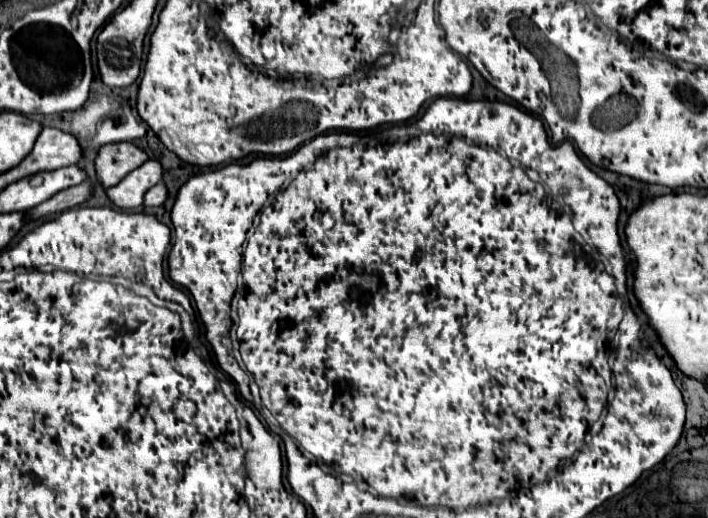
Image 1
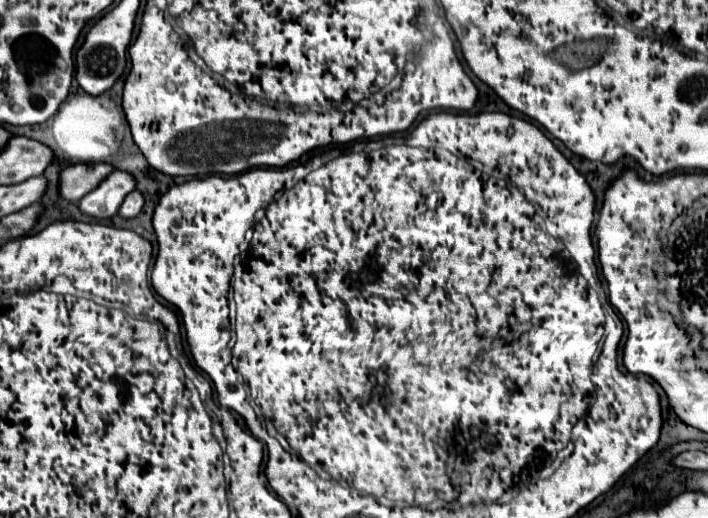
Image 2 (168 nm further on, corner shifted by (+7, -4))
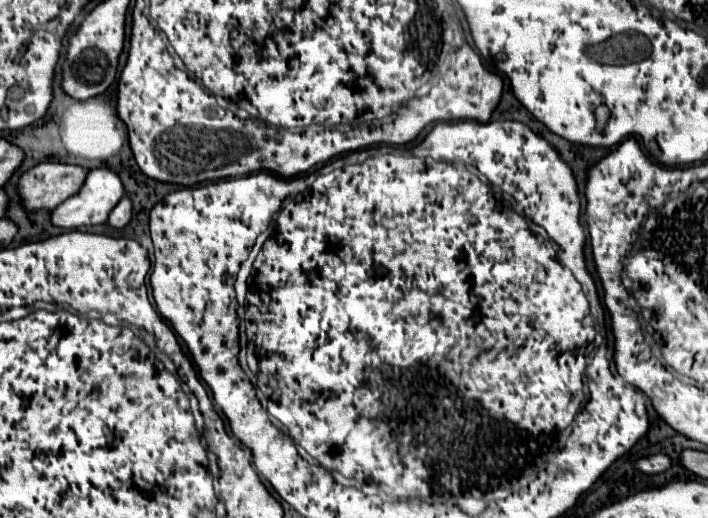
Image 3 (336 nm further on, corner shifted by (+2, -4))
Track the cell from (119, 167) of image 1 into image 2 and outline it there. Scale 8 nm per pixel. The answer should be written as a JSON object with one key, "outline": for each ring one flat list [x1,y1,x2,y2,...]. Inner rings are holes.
{"outline":[[100,162,100,164,72,164,62,170,60,178,60,196,70,202,80,202,84,194,92,192,100,180,114,172,114,166]]}

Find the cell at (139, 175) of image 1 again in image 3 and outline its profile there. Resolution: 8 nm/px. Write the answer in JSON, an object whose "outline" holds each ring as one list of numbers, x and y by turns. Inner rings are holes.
{"outline":[[109,168,89,170,81,190,51,210,51,224,57,228,67,228,67,230,103,224,107,220,109,212,115,208,117,200,121,200,121,198,123,198,123,184,115,172,111,172]]}

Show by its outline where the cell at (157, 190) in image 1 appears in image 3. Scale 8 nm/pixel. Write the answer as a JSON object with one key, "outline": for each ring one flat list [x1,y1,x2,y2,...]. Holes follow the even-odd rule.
{"outline":[[123,196,123,200,119,200,117,206,111,210,107,224,113,226,113,228,123,228,125,224,129,224,129,220,131,220,131,212,133,212,133,208,131,208,131,200,129,200,127,196]]}

